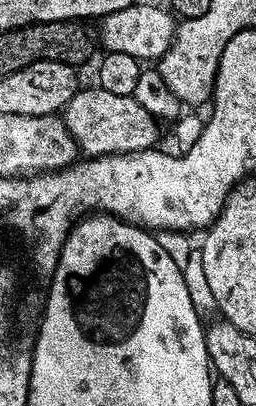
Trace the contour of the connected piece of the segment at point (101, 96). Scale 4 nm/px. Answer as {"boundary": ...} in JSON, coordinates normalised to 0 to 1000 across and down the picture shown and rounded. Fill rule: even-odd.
{"boundary":[[[383,214],[336,219],[313,217],[281,239],[277,251],[242,271],[246,300],[262,305],[262,318],[277,328],[281,342],[313,369],[324,367],[344,389],[406,387],[410,382],[441,382],[445,377],[531,377],[555,367],[586,367],[609,355],[605,347],[621,337],[625,300],[598,281],[551,264],[516,236],[441,234],[426,224]]]}

